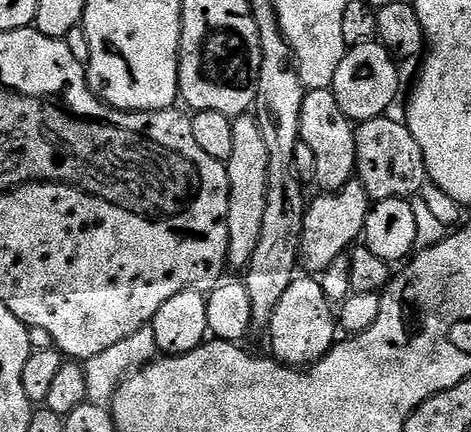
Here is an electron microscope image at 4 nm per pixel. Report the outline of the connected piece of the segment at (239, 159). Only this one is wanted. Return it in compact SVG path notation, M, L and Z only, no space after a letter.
M251 114L233 118L234 153L230 153L228 188L230 209L228 210L228 267L244 269L254 256L262 232L262 217L265 216L267 191L267 149L262 130Z

